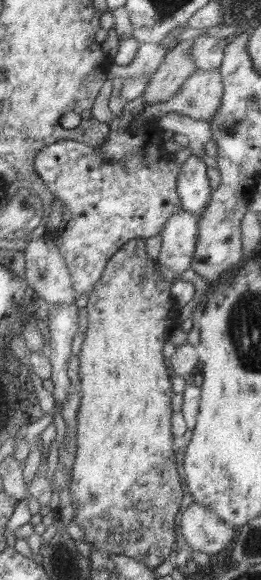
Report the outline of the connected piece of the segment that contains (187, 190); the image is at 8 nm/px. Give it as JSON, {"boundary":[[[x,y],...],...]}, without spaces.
{"boundary":[[[195,155],[180,164],[176,188],[181,207],[199,219],[201,211],[211,197],[209,183],[205,175],[205,164]]]}

